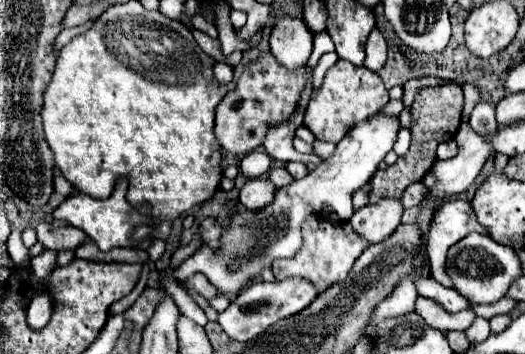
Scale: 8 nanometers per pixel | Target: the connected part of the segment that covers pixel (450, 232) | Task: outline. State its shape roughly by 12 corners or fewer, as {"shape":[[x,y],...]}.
{"shape":[[468,200],[438,208],[430,240],[431,276],[453,286],[446,252],[472,232],[488,236]]}

